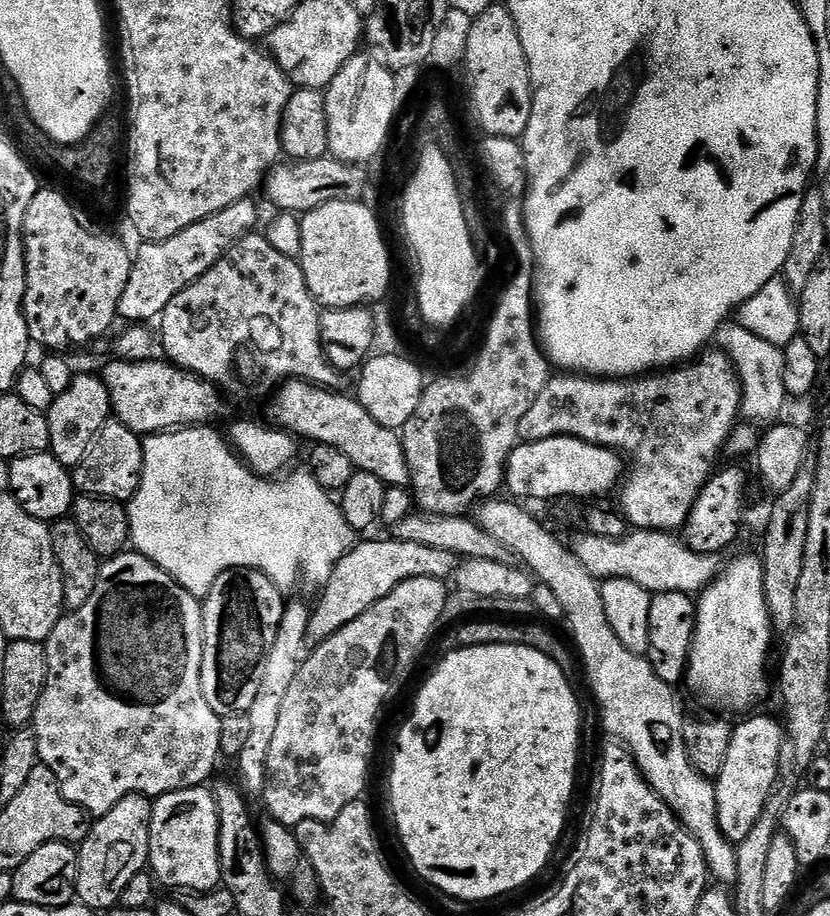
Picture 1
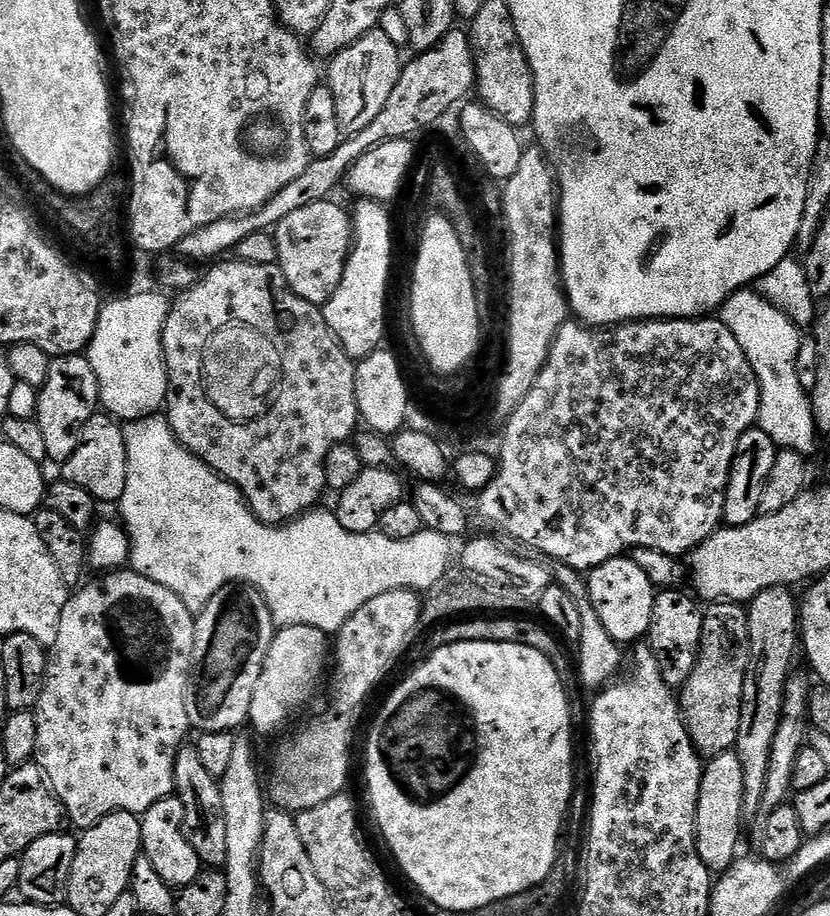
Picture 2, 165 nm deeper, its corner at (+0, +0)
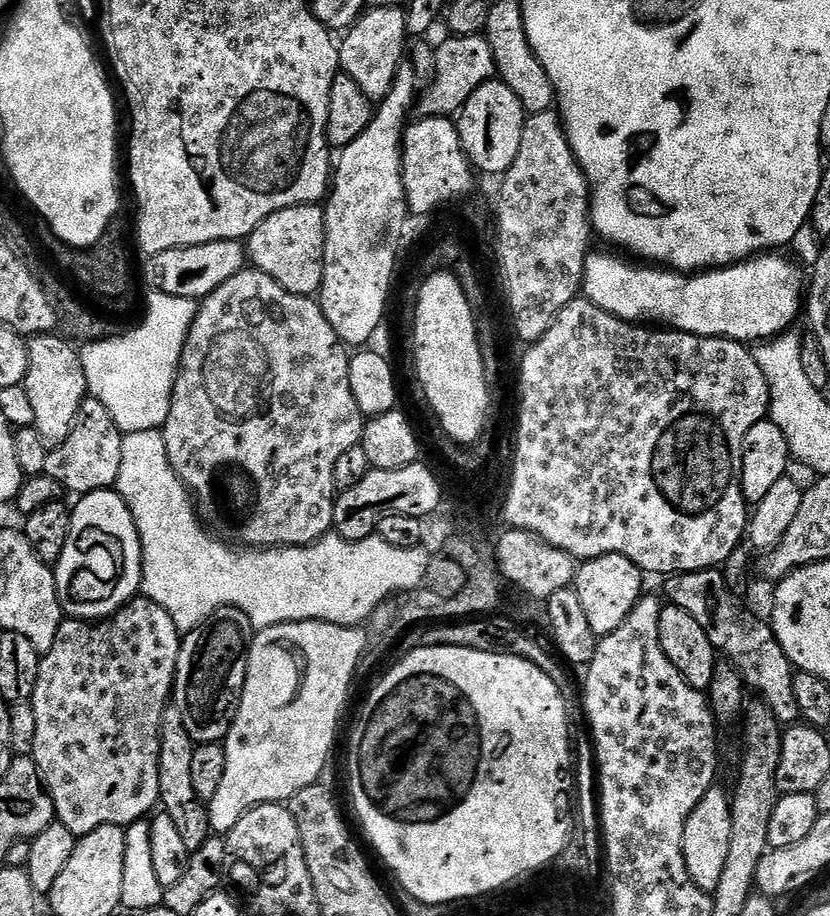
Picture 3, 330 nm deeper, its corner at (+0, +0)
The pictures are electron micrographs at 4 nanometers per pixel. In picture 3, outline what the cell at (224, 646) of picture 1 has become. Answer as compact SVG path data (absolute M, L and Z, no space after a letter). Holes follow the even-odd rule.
M237 608L218 609L209 620L205 620L199 628L183 637L176 667L174 706L182 714L186 734L190 734L190 738L196 745L218 744L227 736L242 698L242 690L246 682L248 650L252 646L253 639L254 629L250 618Z

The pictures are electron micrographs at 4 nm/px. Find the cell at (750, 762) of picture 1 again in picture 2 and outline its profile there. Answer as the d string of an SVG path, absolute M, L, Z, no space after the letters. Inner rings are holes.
M735 751L718 754L704 764L704 777L698 794L698 814L696 815L696 845L702 862L713 874L722 874L738 859L736 847L740 844L740 820L744 816L744 775L742 762L736 757Z

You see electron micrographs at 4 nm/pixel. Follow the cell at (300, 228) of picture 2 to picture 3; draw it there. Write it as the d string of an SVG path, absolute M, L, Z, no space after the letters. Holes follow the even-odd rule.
M295 204L293 208L270 214L246 237L246 256L257 272L270 274L278 286L290 290L290 294L315 297L324 281L324 247L326 246L326 222L320 204Z

